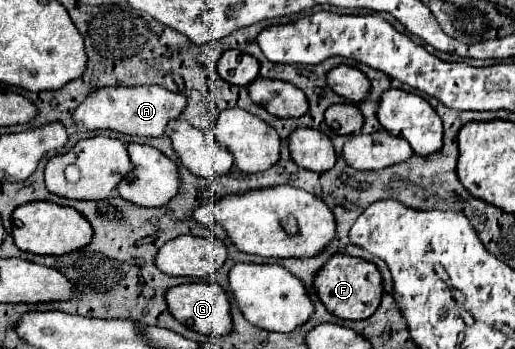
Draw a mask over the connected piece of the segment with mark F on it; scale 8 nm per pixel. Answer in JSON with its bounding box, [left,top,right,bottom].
[314,255,382,319]

